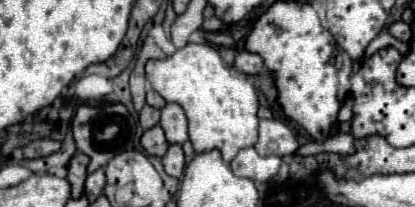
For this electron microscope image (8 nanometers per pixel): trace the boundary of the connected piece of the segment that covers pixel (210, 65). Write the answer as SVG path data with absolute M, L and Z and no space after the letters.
M188 43L174 55L146 63L146 79L168 103L178 103L188 117L188 133L196 153L218 149L226 163L258 139L258 93L250 79L238 79L210 45Z

